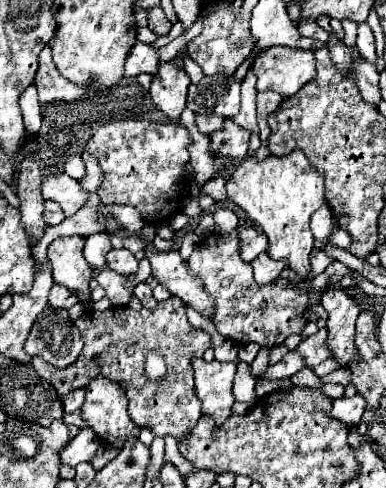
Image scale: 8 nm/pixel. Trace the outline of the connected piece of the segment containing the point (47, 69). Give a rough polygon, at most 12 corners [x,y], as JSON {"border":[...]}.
{"border":[[51,49],[39,55],[39,103],[73,101],[85,93],[55,69]]}

